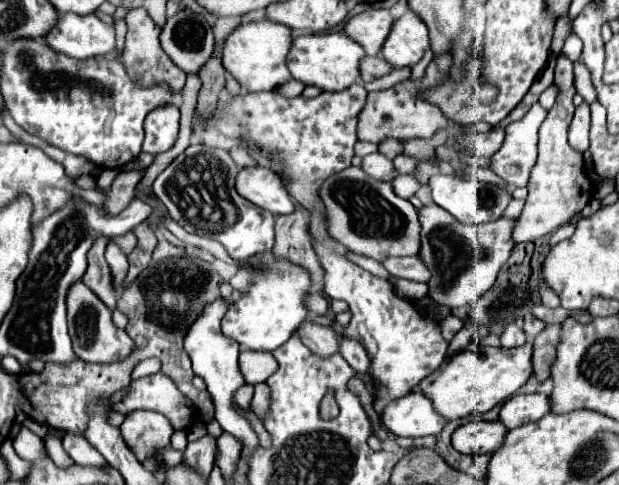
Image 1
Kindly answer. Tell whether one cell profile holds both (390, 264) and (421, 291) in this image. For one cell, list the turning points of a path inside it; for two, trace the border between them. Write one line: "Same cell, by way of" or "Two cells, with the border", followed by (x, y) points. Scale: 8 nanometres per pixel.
Two cells, with the border (391, 276), (412, 280), (418, 283), (427, 283)

